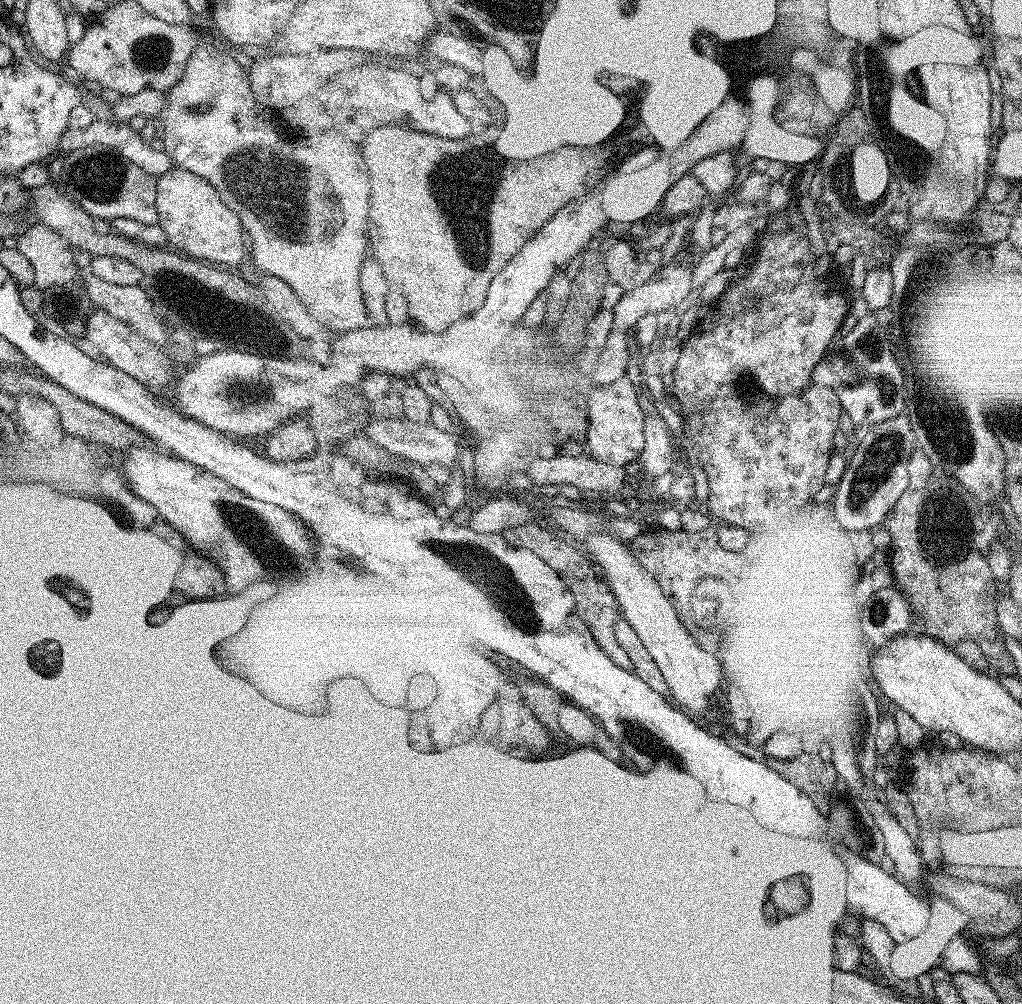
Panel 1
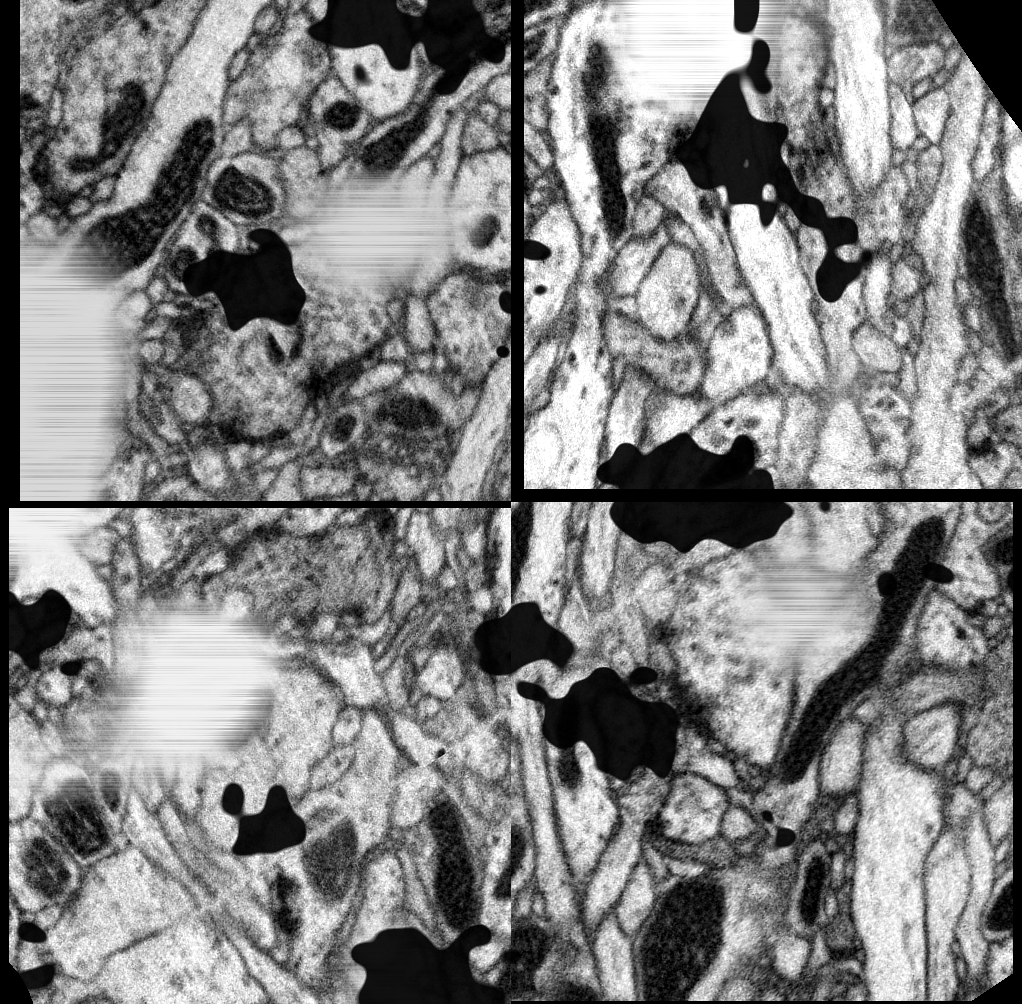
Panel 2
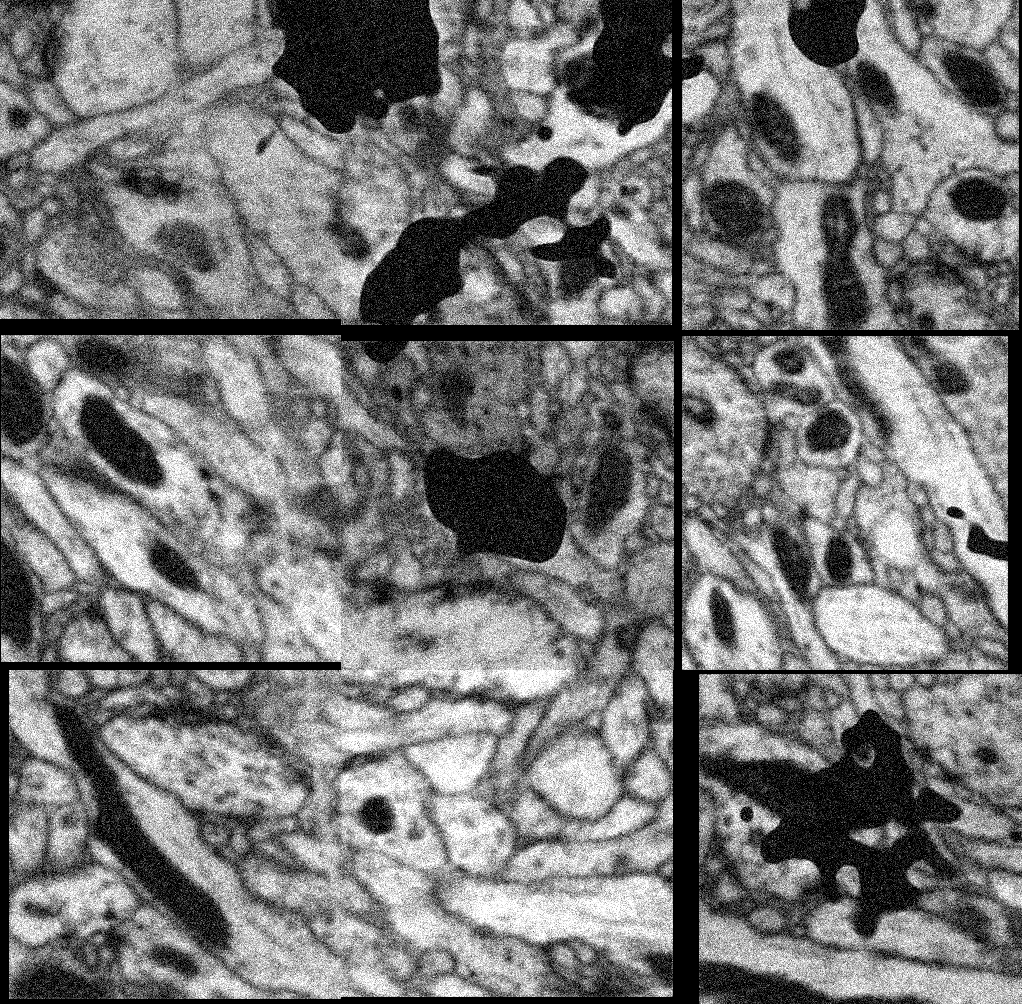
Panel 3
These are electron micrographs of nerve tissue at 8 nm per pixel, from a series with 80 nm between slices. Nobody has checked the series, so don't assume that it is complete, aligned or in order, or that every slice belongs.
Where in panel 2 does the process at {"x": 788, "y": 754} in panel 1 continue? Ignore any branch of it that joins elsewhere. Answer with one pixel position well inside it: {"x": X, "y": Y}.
{"x": 534, "y": 143}

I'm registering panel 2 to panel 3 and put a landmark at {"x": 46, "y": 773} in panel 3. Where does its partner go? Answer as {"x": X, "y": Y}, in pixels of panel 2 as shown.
{"x": 834, "y": 778}

